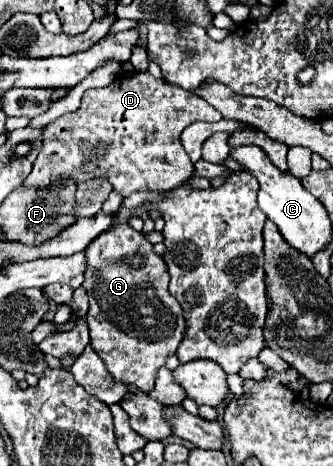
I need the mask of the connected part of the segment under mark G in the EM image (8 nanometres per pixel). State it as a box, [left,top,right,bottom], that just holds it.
[83,208,185,392]

